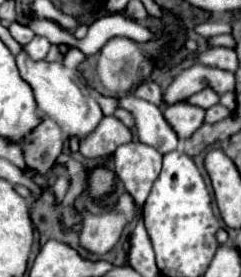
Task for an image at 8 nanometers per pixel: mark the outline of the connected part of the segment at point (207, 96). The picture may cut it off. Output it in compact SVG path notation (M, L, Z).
M206 87L201 92L194 94L187 99L187 102L208 109L220 102L220 96L210 87Z

